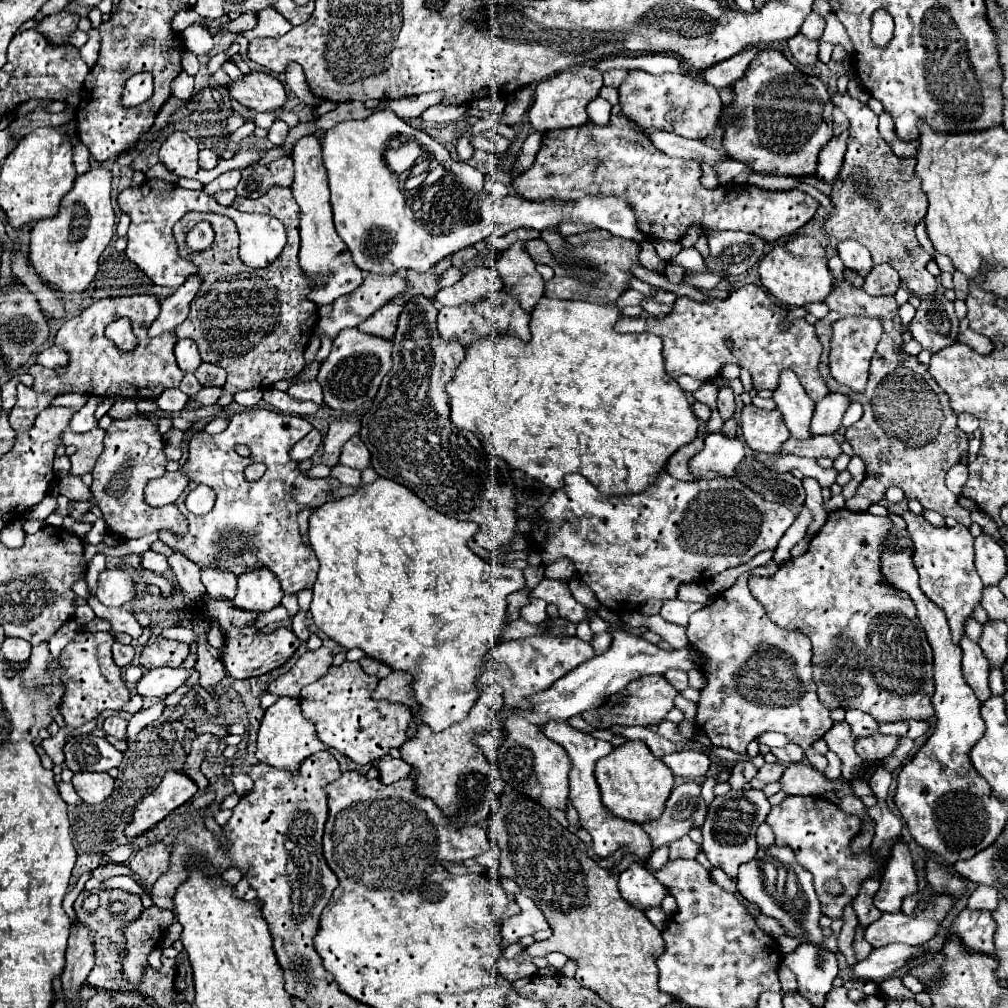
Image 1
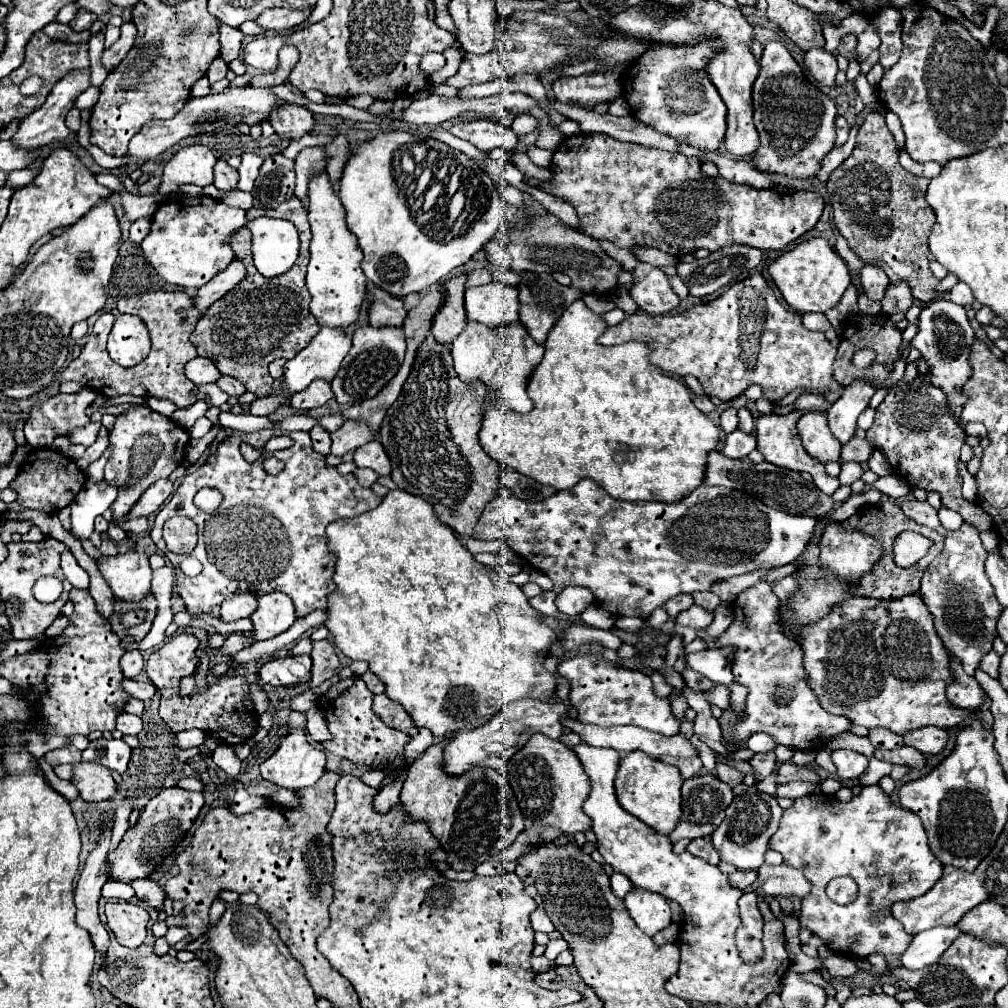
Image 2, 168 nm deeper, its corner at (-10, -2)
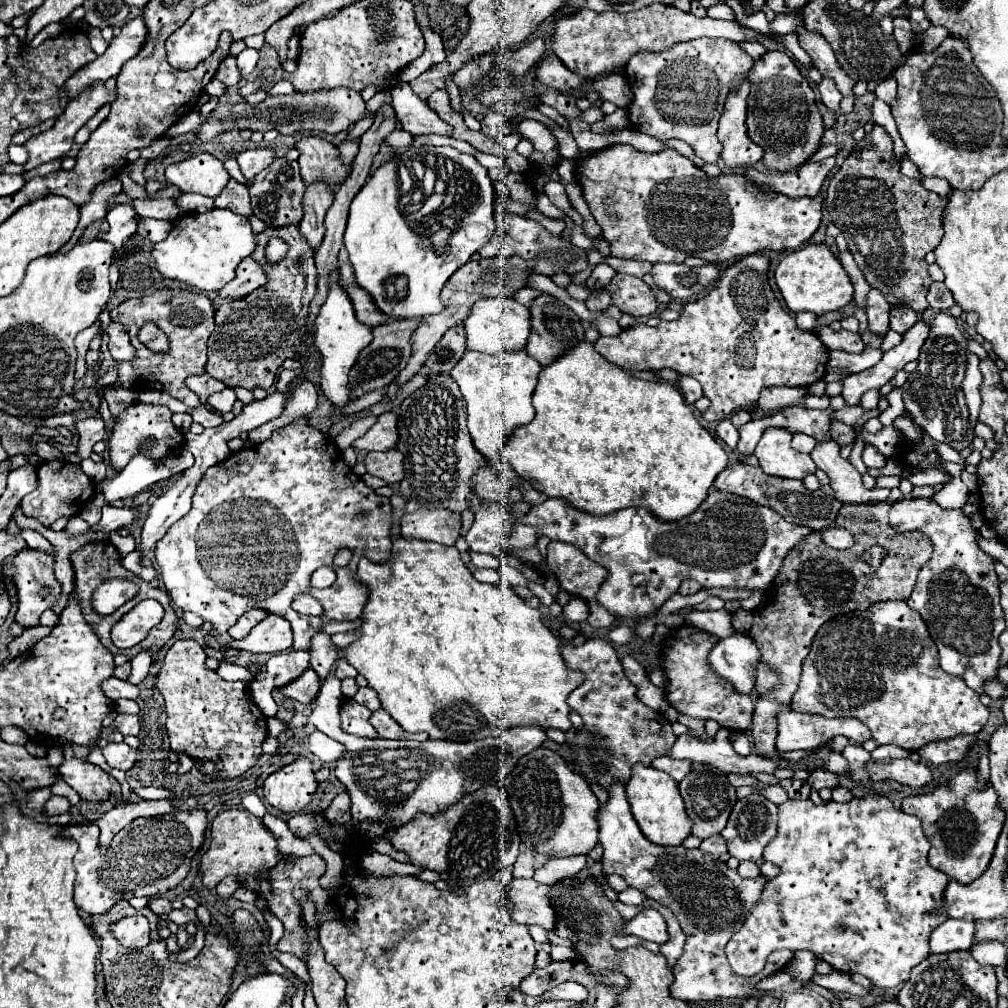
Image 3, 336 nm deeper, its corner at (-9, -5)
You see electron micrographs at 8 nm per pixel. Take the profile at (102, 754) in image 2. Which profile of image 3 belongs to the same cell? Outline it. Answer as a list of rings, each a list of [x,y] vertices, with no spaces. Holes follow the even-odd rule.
[[[125,742],[107,744],[103,748],[103,756],[107,758],[107,764],[111,768],[121,768],[121,770],[129,770],[137,762],[137,750],[127,746]]]

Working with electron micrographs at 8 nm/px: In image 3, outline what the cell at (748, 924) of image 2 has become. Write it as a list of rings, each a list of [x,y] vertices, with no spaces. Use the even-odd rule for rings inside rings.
[[[871,796],[871,798],[853,798],[847,804],[837,804],[837,802],[827,802],[823,806],[815,806],[811,800],[787,800],[783,804],[779,804],[779,824],[777,824],[777,836],[767,844],[767,850],[763,852],[763,860],[769,860],[773,864],[777,864],[781,868],[781,874],[773,880],[767,882],[765,890],[763,890],[763,898],[759,902],[759,906],[755,906],[755,910],[749,914],[749,918],[745,920],[745,924],[741,926],[741,930],[737,930],[731,940],[727,942],[727,958],[729,964],[733,968],[735,974],[741,976],[753,976],[757,972],[763,970],[767,956],[773,950],[781,950],[787,948],[791,952],[797,950],[809,950],[815,954],[815,958],[829,962],[833,968],[847,972],[847,974],[863,974],[867,976],[873,986],[877,988],[895,988],[903,982],[907,982],[909,972],[913,966],[917,966],[919,962],[923,962],[929,956],[929,936],[931,932],[945,920],[949,920],[947,914],[935,914],[941,910],[943,906],[943,892],[949,884],[947,874],[935,870],[929,866],[927,862],[927,852],[929,852],[929,840],[925,838],[923,830],[921,830],[921,822],[917,816],[909,816],[901,810],[897,810],[893,806],[893,802],[885,796]]]

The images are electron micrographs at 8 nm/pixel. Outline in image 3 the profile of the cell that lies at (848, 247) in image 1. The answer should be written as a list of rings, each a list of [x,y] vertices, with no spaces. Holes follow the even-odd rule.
[[[871,288],[867,296],[867,318],[869,318],[869,330],[877,336],[885,336],[889,332],[889,302],[879,294],[875,288]]]

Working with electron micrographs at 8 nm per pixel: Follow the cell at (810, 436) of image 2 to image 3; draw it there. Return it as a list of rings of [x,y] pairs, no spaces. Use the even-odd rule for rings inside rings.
[[[829,440],[823,444],[817,444],[815,450],[811,452],[813,462],[817,468],[821,468],[829,480],[831,488],[835,492],[835,498],[845,504],[877,504],[885,502],[889,496],[889,490],[879,488],[879,490],[867,490],[863,486],[861,474],[849,464],[849,460],[841,458],[839,454],[839,444]]]

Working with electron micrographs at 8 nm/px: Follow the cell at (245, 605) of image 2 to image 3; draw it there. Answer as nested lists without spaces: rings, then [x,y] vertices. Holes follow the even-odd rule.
[[[249,610],[247,614],[243,614],[243,618],[239,618],[239,622],[229,630],[231,638],[235,640],[241,640],[245,638],[261,620],[265,620],[269,614],[265,610]]]

